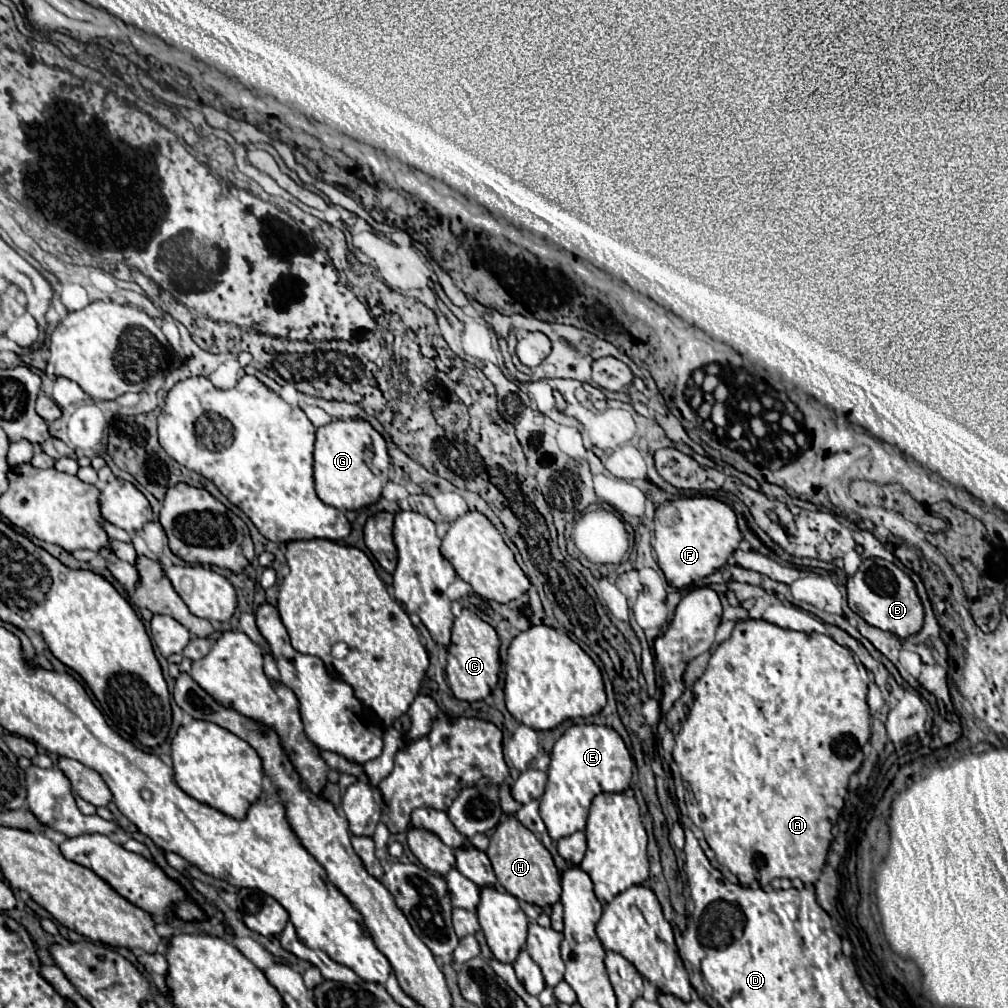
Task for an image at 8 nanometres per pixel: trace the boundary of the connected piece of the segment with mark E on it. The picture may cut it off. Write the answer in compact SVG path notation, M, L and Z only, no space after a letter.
M573 724L555 742L547 770L547 788L541 796L541 818L553 840L585 830L585 820L595 794L623 792L629 788L633 758L623 738L609 726Z

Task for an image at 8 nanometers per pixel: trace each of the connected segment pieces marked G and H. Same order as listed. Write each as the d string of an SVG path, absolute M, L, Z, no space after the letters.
M361 418L333 420L317 430L315 440L315 492L317 496L339 510L359 510L379 500L383 486L389 480L391 456L385 438Z
M507 816L499 822L499 826L495 828L495 834L491 836L491 846L487 850L487 856L493 864L499 884L515 898L537 904L545 910L549 910L555 902L559 902L561 884L559 884L559 872L551 854L535 838L535 834L527 830L515 816Z

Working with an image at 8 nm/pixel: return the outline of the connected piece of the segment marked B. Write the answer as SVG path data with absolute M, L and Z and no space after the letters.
M865 558L859 570L847 578L847 602L865 622L885 632L893 632L899 638L907 638L923 626L923 606L913 580L901 568L881 558Z

